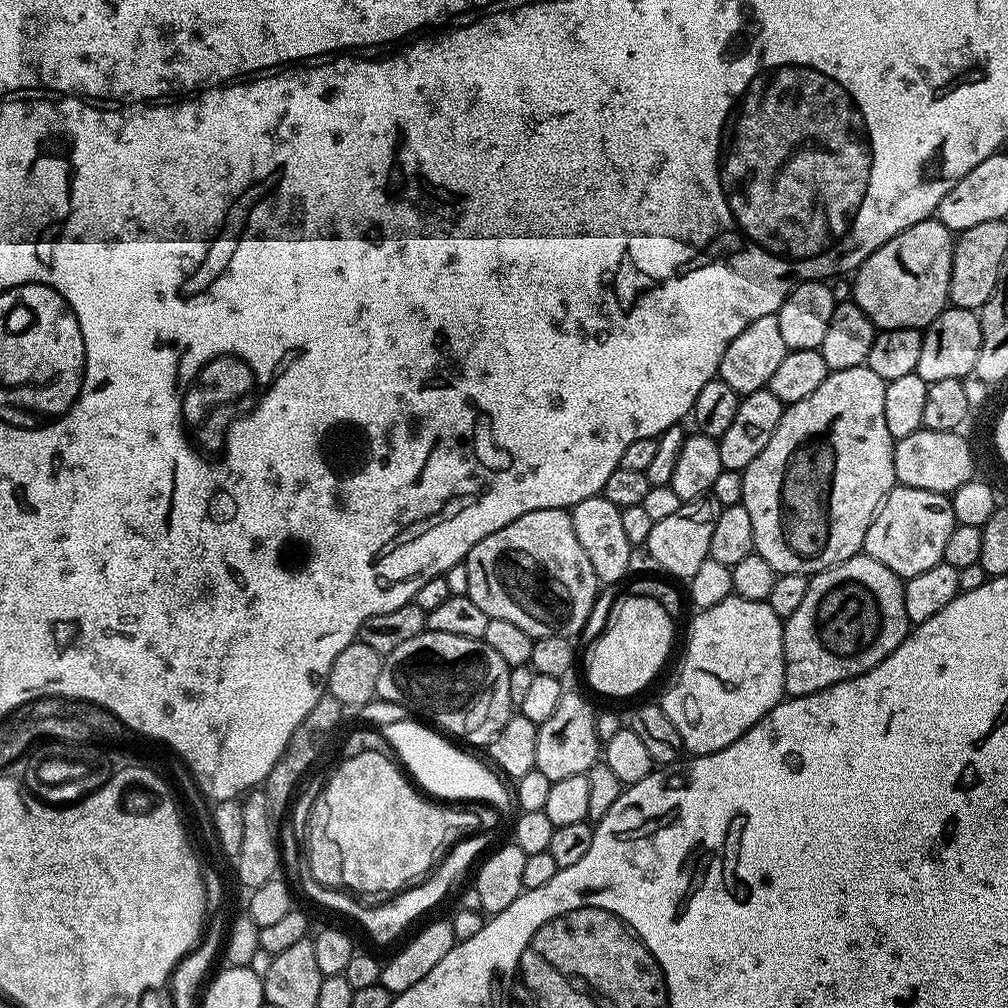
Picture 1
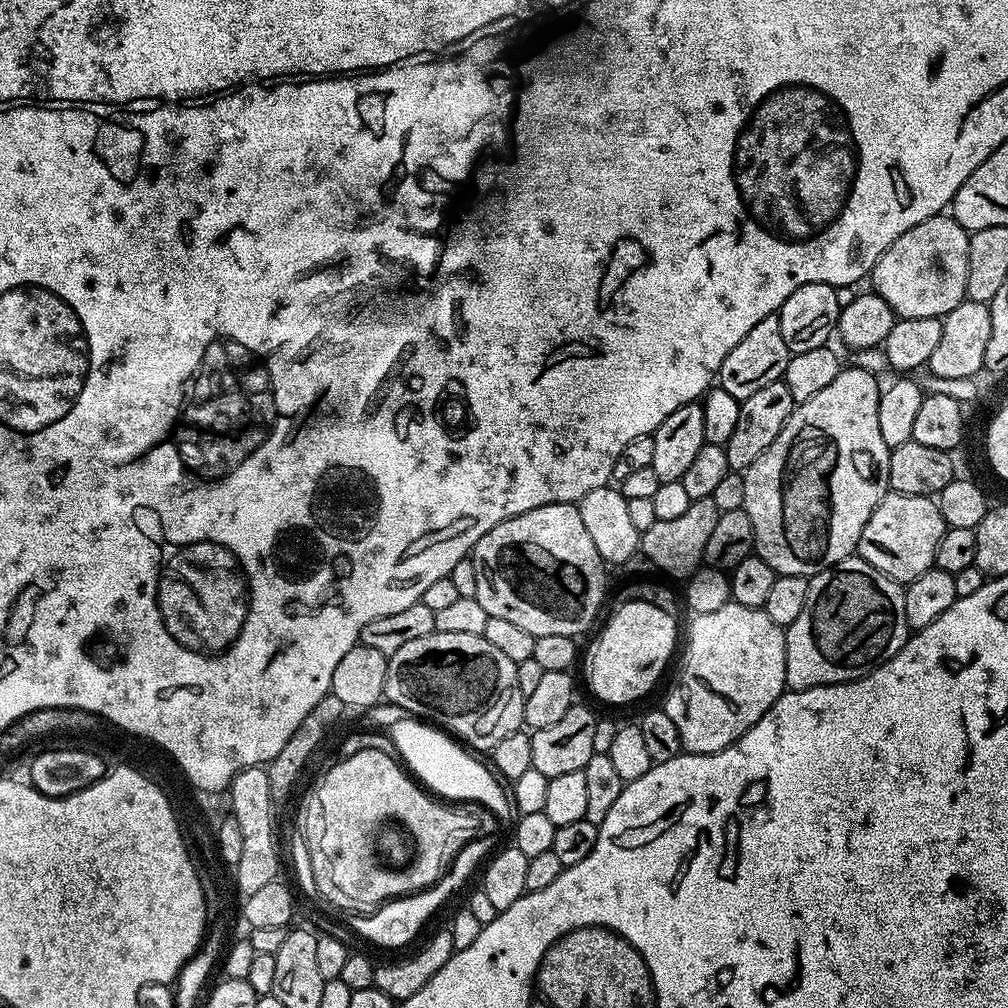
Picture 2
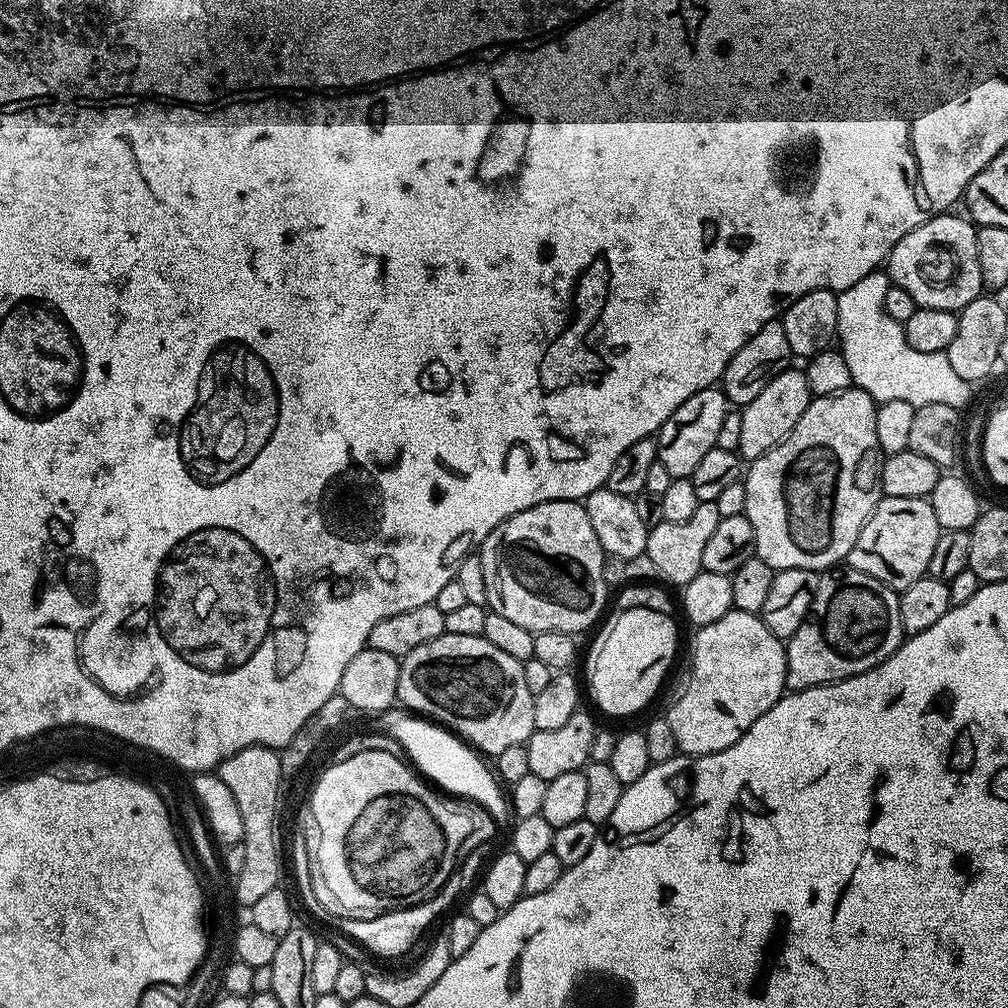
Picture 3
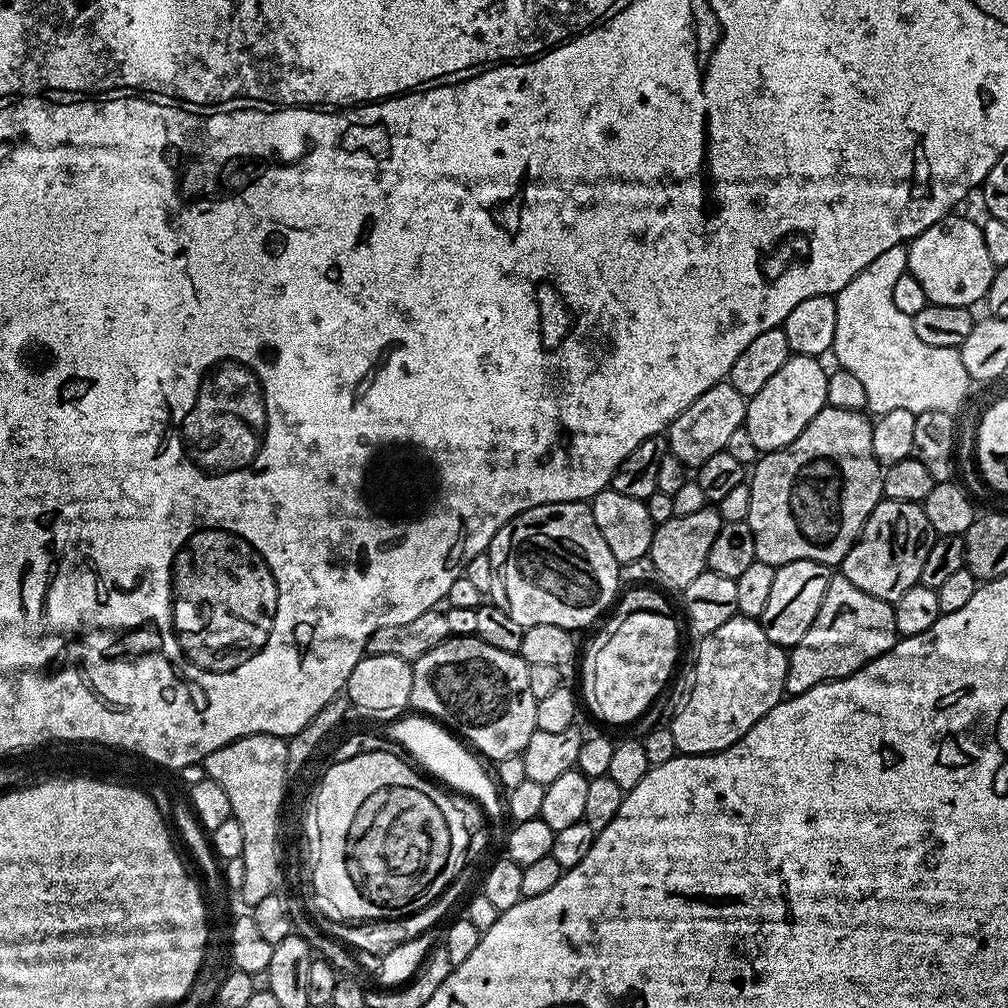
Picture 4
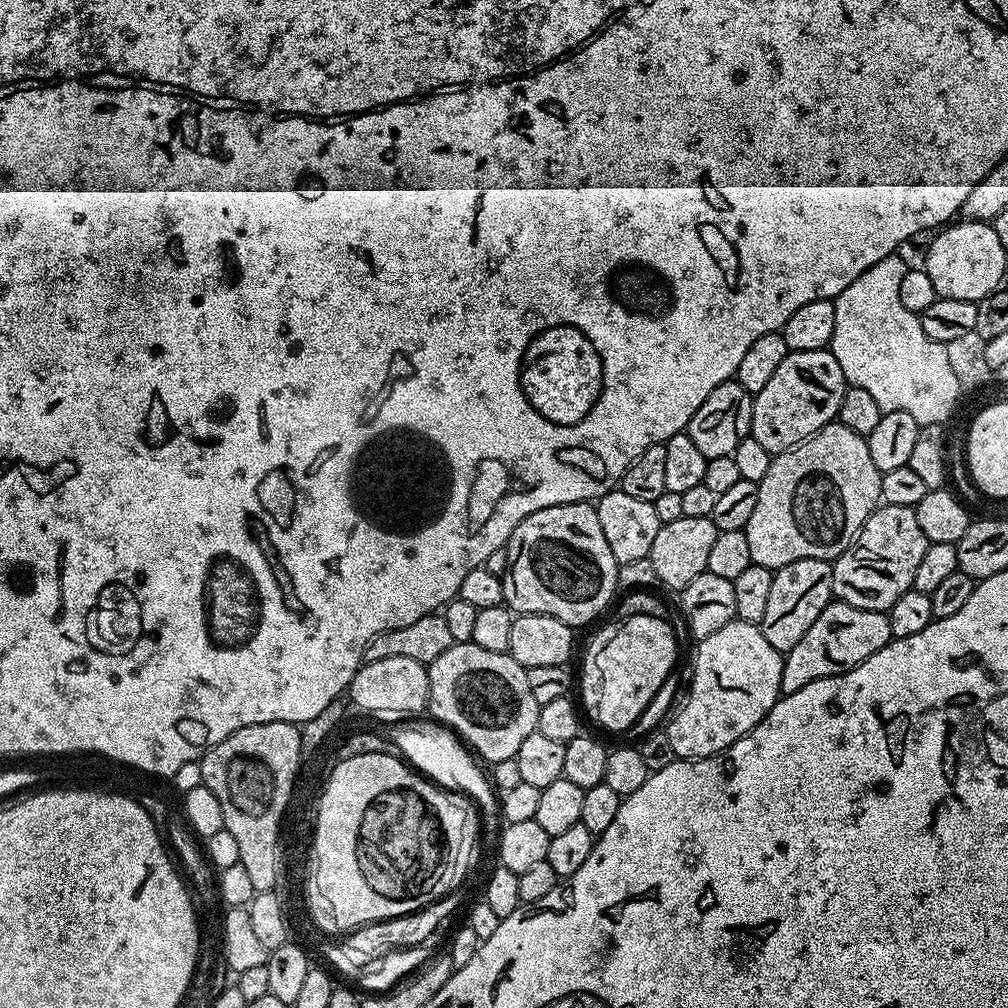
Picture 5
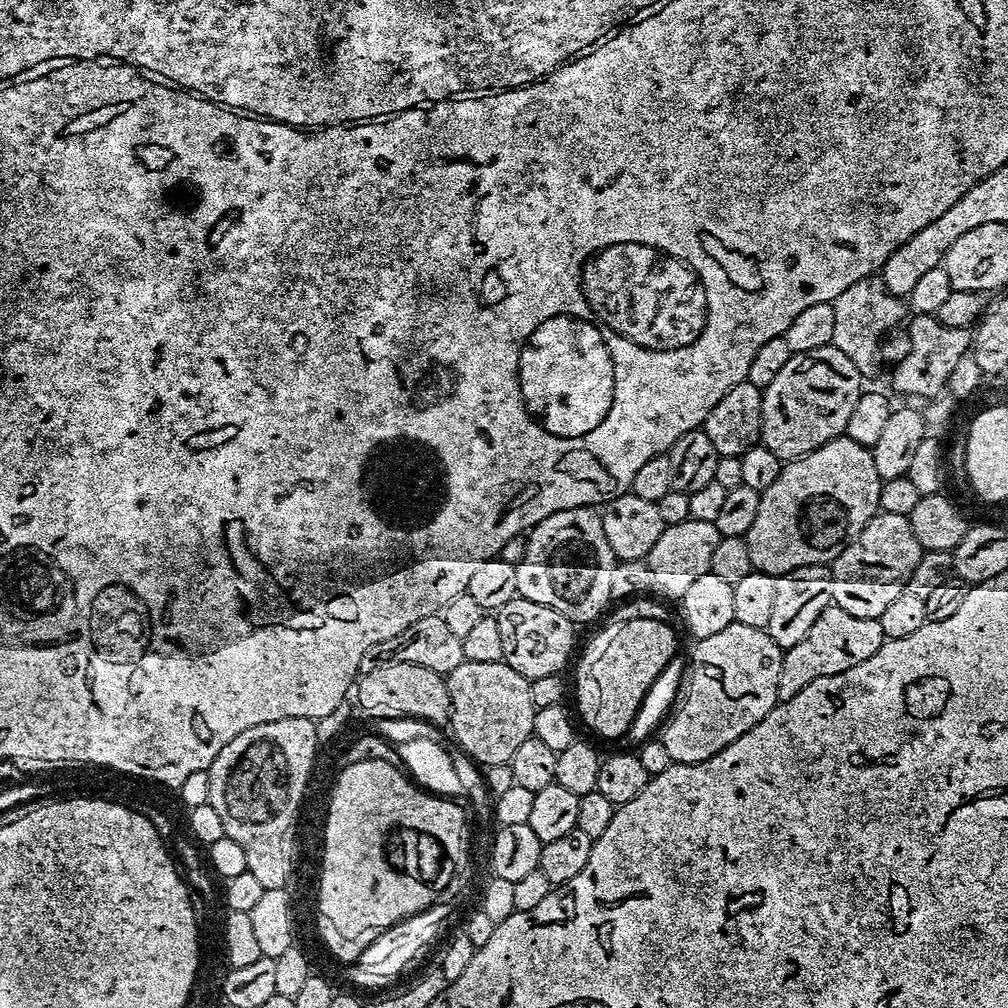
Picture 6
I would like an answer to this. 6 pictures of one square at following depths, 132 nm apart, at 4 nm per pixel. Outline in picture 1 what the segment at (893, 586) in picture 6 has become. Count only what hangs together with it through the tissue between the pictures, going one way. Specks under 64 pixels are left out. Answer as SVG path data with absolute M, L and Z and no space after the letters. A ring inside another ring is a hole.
M897 486L884 499L866 530L862 552L874 562L882 562L895 576L922 574L922 570L930 570L930 566L943 561L950 530L956 526L952 501L945 493Z

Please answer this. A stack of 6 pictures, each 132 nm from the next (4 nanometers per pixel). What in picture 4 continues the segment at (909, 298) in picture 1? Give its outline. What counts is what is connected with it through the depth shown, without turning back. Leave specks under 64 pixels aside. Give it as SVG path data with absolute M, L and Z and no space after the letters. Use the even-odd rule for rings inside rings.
M956 215L945 216L911 240L907 245L908 272L918 278L930 304L971 309L972 304L979 300L981 303L987 297L997 267L990 262L990 254L986 251L983 227Z

